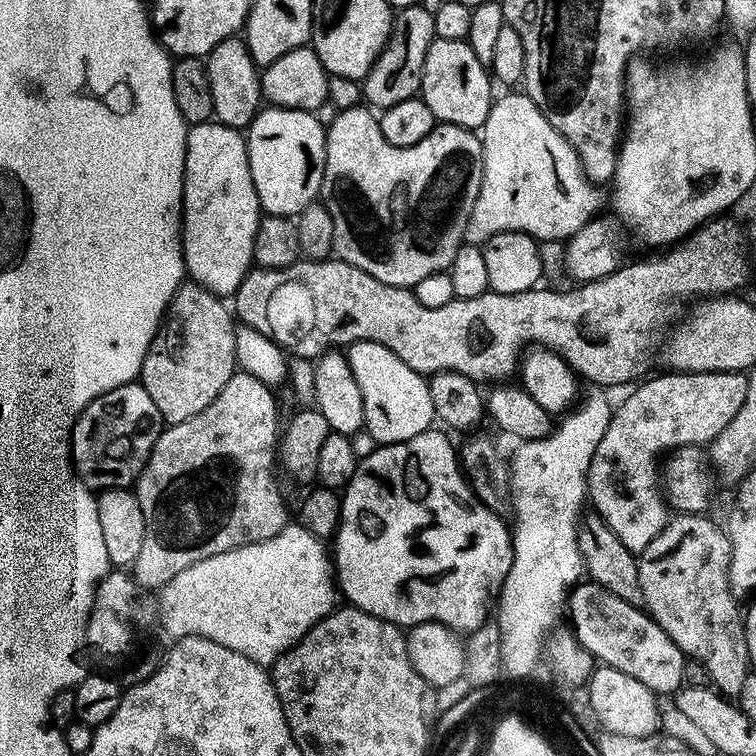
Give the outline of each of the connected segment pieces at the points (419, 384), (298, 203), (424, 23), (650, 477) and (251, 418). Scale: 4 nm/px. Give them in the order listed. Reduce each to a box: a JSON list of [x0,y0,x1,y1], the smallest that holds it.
[[346,340,434,445],[246,106,326,218],[362,3,437,110],[590,371,748,554],[131,370,289,590]]

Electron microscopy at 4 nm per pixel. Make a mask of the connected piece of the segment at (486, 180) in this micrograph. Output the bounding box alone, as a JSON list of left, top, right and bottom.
[467,90,597,246]

